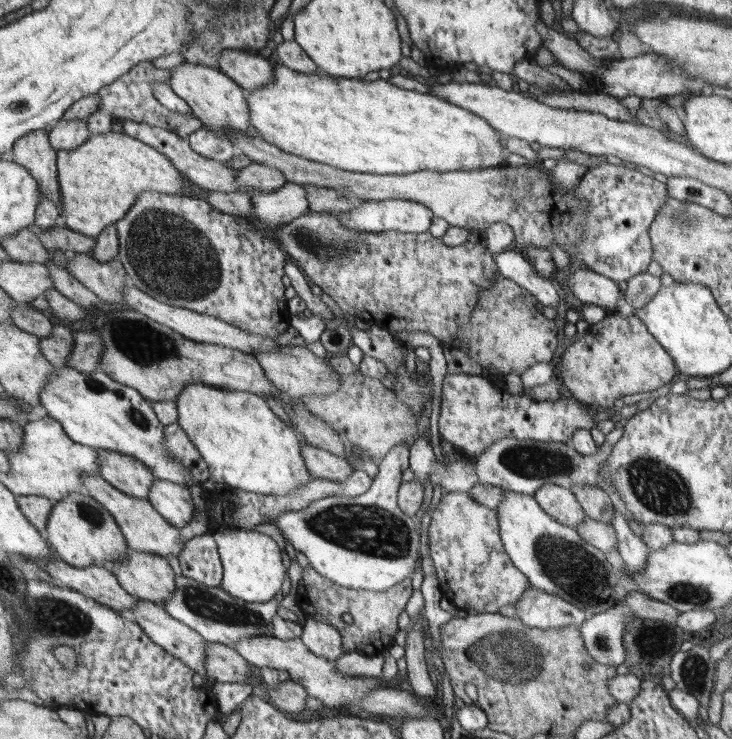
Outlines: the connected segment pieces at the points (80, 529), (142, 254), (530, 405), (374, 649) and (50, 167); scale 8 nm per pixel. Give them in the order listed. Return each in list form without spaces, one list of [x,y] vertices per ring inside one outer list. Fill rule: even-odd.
[[[69,492],[69,496],[65,496],[63,500],[53,502],[51,516],[47,520],[47,530],[43,532],[43,536],[47,538],[53,556],[75,568],[87,568],[95,564],[103,568],[103,564],[107,562],[119,564],[127,558],[129,552],[129,544],[113,514],[99,506],[89,494],[79,492]]]
[[[147,190],[137,196],[137,202],[129,214],[125,214],[123,220],[115,222],[113,226],[117,232],[115,260],[123,266],[129,284],[153,300],[215,316],[245,332],[265,338],[277,338],[289,326],[289,312],[281,284],[285,256],[277,248],[275,240],[251,230],[245,220],[223,214],[221,210],[213,208],[211,202]]]
[[[449,374],[443,378],[441,412],[439,412],[439,440],[451,442],[469,460],[481,456],[491,444],[505,438],[527,442],[563,442],[569,444],[577,428],[593,430],[597,422],[591,420],[591,410],[573,398],[559,398],[555,402],[533,402],[525,394],[509,394],[493,386],[481,376]]]
[[[311,566],[303,568],[303,576],[295,588],[295,608],[305,618],[317,616],[317,620],[335,626],[341,636],[341,650],[357,652],[361,656],[377,656],[387,652],[393,646],[393,636],[399,632],[397,620],[399,614],[405,612],[405,606],[411,598],[411,578],[405,578],[403,582],[391,586],[385,592],[375,590],[355,590],[355,588],[341,588],[339,584],[323,578],[319,572],[315,572]],[[343,616],[351,616],[353,622],[343,622]]]
[[[33,130],[15,142],[11,154],[13,162],[25,166],[33,174],[41,194],[57,208],[63,206],[61,186],[57,180],[57,152],[51,148],[47,134],[43,130]]]

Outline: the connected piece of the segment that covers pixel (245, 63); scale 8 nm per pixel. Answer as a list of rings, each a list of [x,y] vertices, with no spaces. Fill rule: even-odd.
[[[223,48],[217,70],[227,74],[231,80],[235,80],[245,90],[261,88],[269,82],[273,82],[273,64],[269,64],[265,58],[255,54],[245,54],[243,50],[235,48]]]

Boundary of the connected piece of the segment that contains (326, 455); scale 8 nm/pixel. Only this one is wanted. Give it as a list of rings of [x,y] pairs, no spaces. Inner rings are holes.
[[[301,442],[301,450],[303,450],[303,458],[305,464],[311,472],[311,476],[315,478],[323,478],[323,480],[331,480],[331,482],[343,482],[347,478],[353,476],[353,468],[349,468],[349,464],[345,462],[345,458],[337,458],[335,454],[315,448],[315,446],[305,446]]]

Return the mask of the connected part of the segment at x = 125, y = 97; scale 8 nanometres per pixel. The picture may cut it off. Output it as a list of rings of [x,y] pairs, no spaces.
[[[141,62],[137,66],[133,66],[129,70],[129,74],[121,76],[119,80],[115,80],[113,84],[105,86],[103,90],[99,90],[99,108],[85,118],[87,122],[87,130],[89,134],[107,134],[111,132],[111,124],[115,122],[123,122],[123,120],[133,120],[133,122],[149,122],[153,128],[165,128],[165,130],[171,130],[175,132],[177,136],[187,136],[187,132],[195,126],[193,118],[191,116],[181,116],[181,114],[175,114],[171,110],[167,110],[157,98],[155,98],[155,92],[153,92],[153,82],[161,82],[161,84],[167,84],[169,86],[169,80],[171,80],[171,70],[159,70],[159,68],[153,68],[151,62]]]

